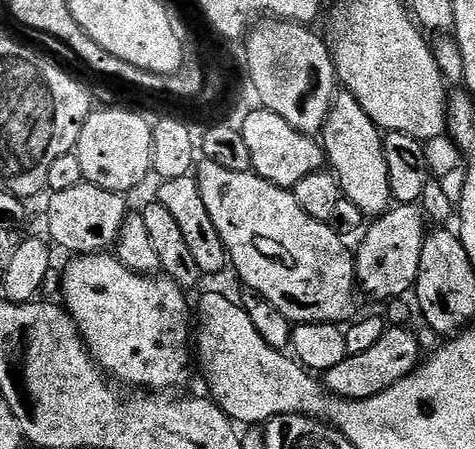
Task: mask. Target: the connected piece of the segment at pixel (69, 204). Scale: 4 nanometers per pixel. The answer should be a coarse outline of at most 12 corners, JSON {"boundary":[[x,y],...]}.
{"boundary":[[80,183],[52,192],[49,235],[74,256],[105,253],[124,194]]}

